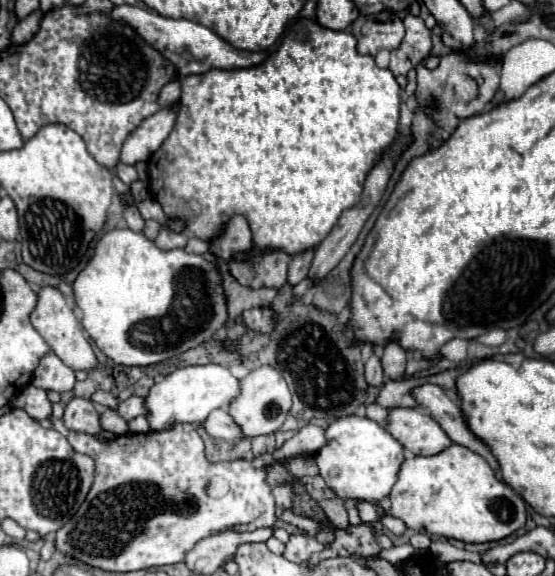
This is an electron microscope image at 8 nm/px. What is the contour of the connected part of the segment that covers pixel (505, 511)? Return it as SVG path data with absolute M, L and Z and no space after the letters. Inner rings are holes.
M451 445L433 457L407 457L389 499L391 509L387 513L403 519L407 527L463 543L505 539L525 527L527 521L521 495L503 483L481 455L461 445Z

